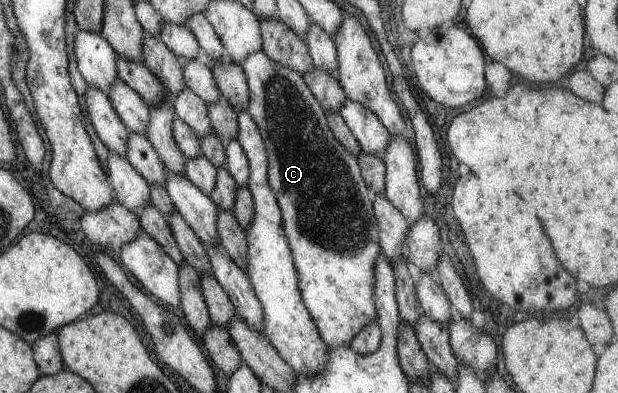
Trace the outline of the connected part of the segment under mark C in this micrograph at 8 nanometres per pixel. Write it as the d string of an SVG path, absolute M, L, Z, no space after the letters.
M261 49L259 52L250 52L241 65L250 99L248 102L248 113L251 115L253 121L259 129L259 133L263 142L265 143L268 153L268 182L270 188L275 194L279 209L282 213L283 231L287 237L287 243L291 249L291 255L297 269L299 277L299 289L301 297L306 305L323 341L331 347L349 347L351 341L355 339L357 333L361 333L362 327L367 327L369 323L377 321L377 307L375 307L375 261L381 255L381 248L379 247L378 233L379 227L375 213L373 213L372 194L369 186L363 181L361 177L361 170L359 169L358 159L351 155L339 141L333 136L331 129L329 129L325 115L326 111L317 102L309 87L305 84L304 78L301 74L293 69L287 68L274 60L271 60Z

